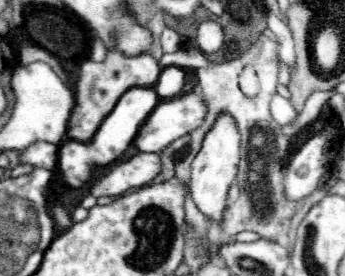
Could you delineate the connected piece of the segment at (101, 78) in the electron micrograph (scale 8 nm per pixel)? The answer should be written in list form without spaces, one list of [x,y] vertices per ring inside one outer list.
[[[108,51],[106,61],[94,63],[86,59],[80,65],[80,75],[76,83],[76,107],[72,109],[72,117],[68,123],[68,139],[90,143],[102,121],[108,117],[108,113],[114,109],[118,99],[132,87],[154,87],[158,83],[158,77],[162,73],[162,67],[152,55],[140,55],[134,59],[126,59],[124,55],[118,55],[118,51]]]

